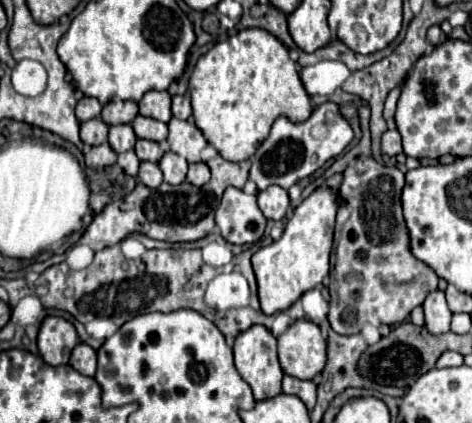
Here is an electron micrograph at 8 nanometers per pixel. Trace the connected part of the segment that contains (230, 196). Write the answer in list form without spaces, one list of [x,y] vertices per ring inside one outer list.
[[[227,187],[215,213],[221,235],[235,245],[257,243],[265,231],[265,215],[257,207],[257,197],[241,189]]]

